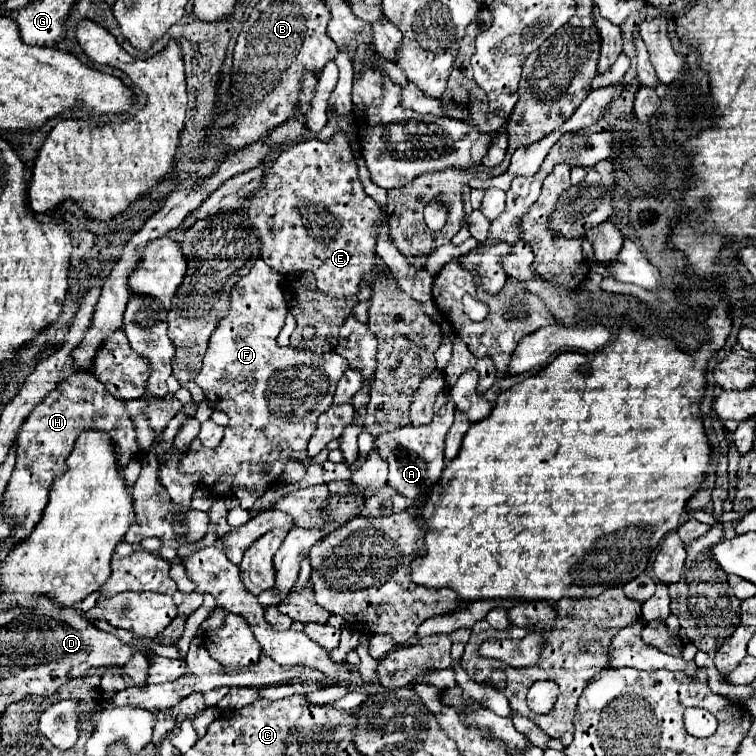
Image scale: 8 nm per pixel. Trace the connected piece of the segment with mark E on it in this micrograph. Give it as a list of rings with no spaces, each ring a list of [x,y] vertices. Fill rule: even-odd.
[[[336,133],[330,143],[314,139],[290,145],[280,153],[262,187],[250,199],[248,217],[260,237],[262,259],[274,271],[282,275],[312,271],[318,289],[331,297],[358,293],[360,281],[380,271],[374,231],[382,211],[358,181],[356,161],[344,133]],[[364,199],[368,204],[363,204]]]

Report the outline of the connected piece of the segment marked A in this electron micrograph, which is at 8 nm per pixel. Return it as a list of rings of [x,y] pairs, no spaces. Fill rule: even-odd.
[[[442,391],[434,403],[434,419],[426,427],[400,427],[396,431],[382,433],[376,441],[374,447],[380,451],[384,461],[390,467],[388,475],[388,485],[394,487],[400,495],[424,503],[428,497],[430,487],[440,479],[442,469],[444,469],[444,439],[448,429],[454,423],[454,405],[452,397],[448,391]]]

